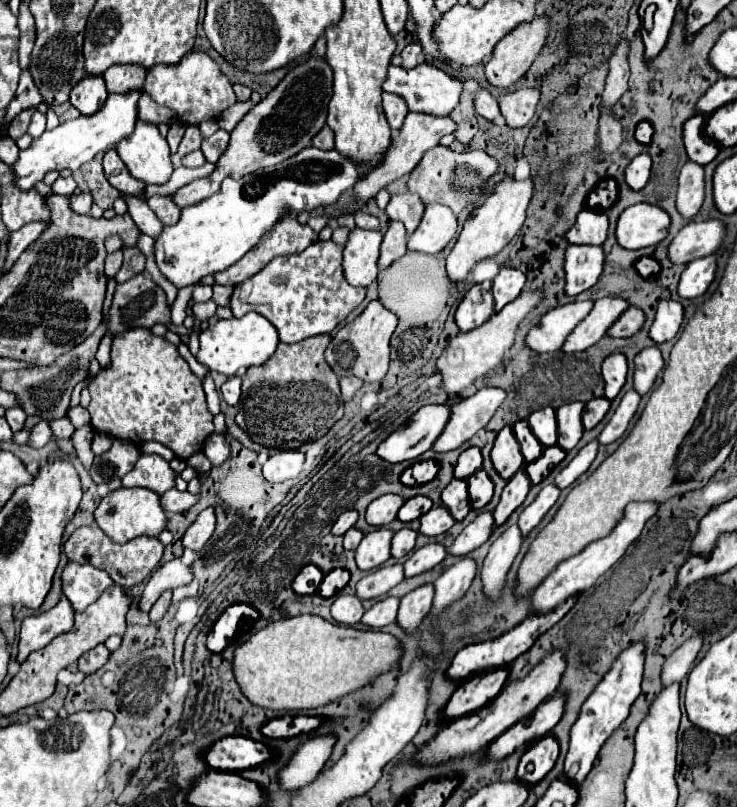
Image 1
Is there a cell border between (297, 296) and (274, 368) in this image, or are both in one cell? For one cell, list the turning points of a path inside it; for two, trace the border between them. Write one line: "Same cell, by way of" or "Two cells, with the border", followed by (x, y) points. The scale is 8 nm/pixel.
Two cells, with the border (280, 342), (286, 344), (293, 344), (298, 343), (299, 341), (304, 341), (309, 337), (314, 337), (320, 334), (330, 334)

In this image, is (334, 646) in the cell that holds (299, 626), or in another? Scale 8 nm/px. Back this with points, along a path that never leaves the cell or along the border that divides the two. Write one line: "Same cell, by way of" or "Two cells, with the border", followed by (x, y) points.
Same cell, by way of (314, 637)

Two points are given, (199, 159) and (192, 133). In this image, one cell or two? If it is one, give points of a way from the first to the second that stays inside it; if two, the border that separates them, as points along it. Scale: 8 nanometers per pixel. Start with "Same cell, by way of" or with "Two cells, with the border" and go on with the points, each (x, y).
Two cells, with the border (178, 161), (183, 160), (183, 157), (185, 157), (185, 155), (188, 155), (189, 153), (192, 153), (193, 151), (196, 151), (197, 149), (201, 148)

